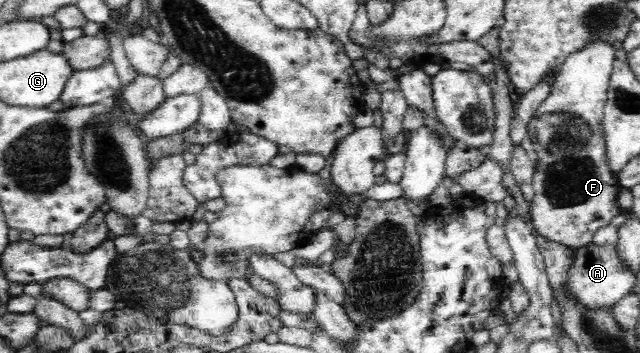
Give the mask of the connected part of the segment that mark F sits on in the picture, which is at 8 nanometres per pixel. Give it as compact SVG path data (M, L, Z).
M592 39L568 54L552 82L550 94L538 106L528 126L529 138L538 154L536 173L532 181L536 195L530 206L533 230L550 242L562 242L574 249L592 243L594 230L610 225L610 220L621 213L618 198L622 186L619 178L610 171L602 125L612 62L616 60L614 52L612 43L605 39Z

